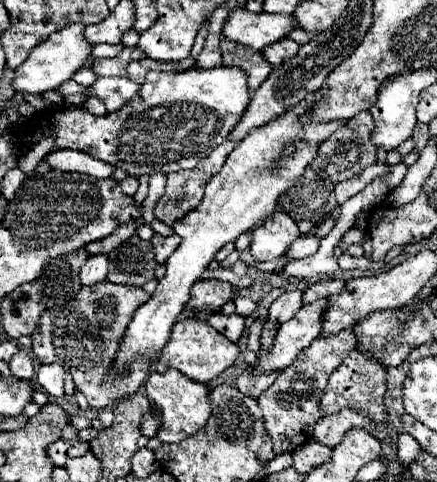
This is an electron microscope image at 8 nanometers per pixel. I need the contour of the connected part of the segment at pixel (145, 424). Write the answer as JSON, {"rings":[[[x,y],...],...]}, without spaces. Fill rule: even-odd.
{"rings":[[[156,404],[150,406],[150,410],[142,416],[142,422],[140,422],[140,432],[148,438],[154,438],[158,428],[162,424],[162,410],[156,408]]]}

